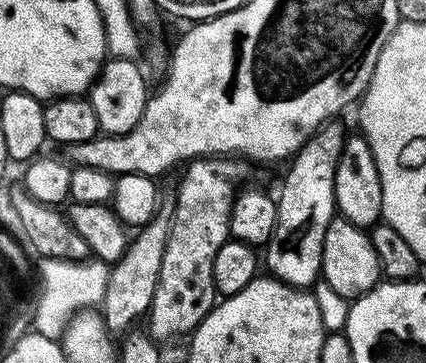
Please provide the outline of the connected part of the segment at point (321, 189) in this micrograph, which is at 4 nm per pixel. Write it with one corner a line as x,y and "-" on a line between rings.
338,120
322,125
309,137
307,143
294,154
290,168
282,182
282,191
276,194
278,215
276,228
264,247
264,266
273,277
290,286
313,287
322,272
324,240
328,236
328,224
336,217
335,172
340,153
348,134

